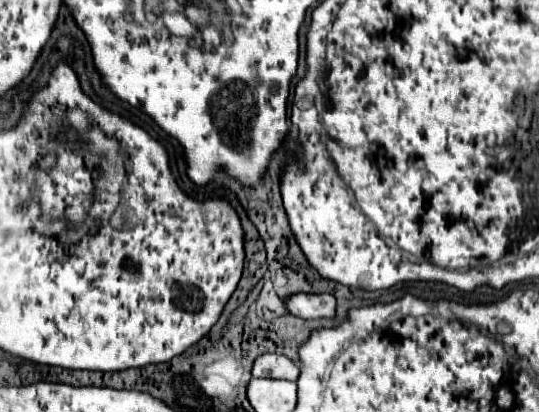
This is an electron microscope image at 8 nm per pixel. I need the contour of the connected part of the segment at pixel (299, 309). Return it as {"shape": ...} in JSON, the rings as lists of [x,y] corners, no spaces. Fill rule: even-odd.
{"shape":[[[297,292],[285,298],[285,306],[293,316],[299,318],[333,318],[335,316],[335,298],[331,294],[305,294]]]}

